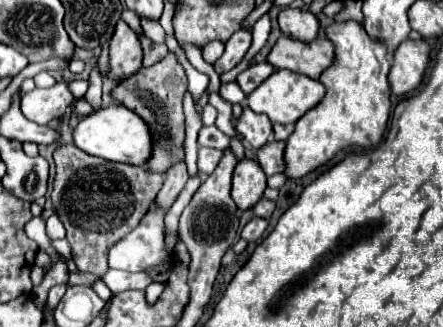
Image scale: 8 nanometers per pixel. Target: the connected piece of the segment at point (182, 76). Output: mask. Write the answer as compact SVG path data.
M168 53L150 67L138 69L138 73L132 73L132 77L126 77L110 91L112 99L120 101L124 107L140 115L148 125L154 145L152 145L152 157L146 161L144 167L152 173L164 175L176 161L184 161L184 139L186 139L184 109L182 109L184 93L186 93L186 71L174 53Z

